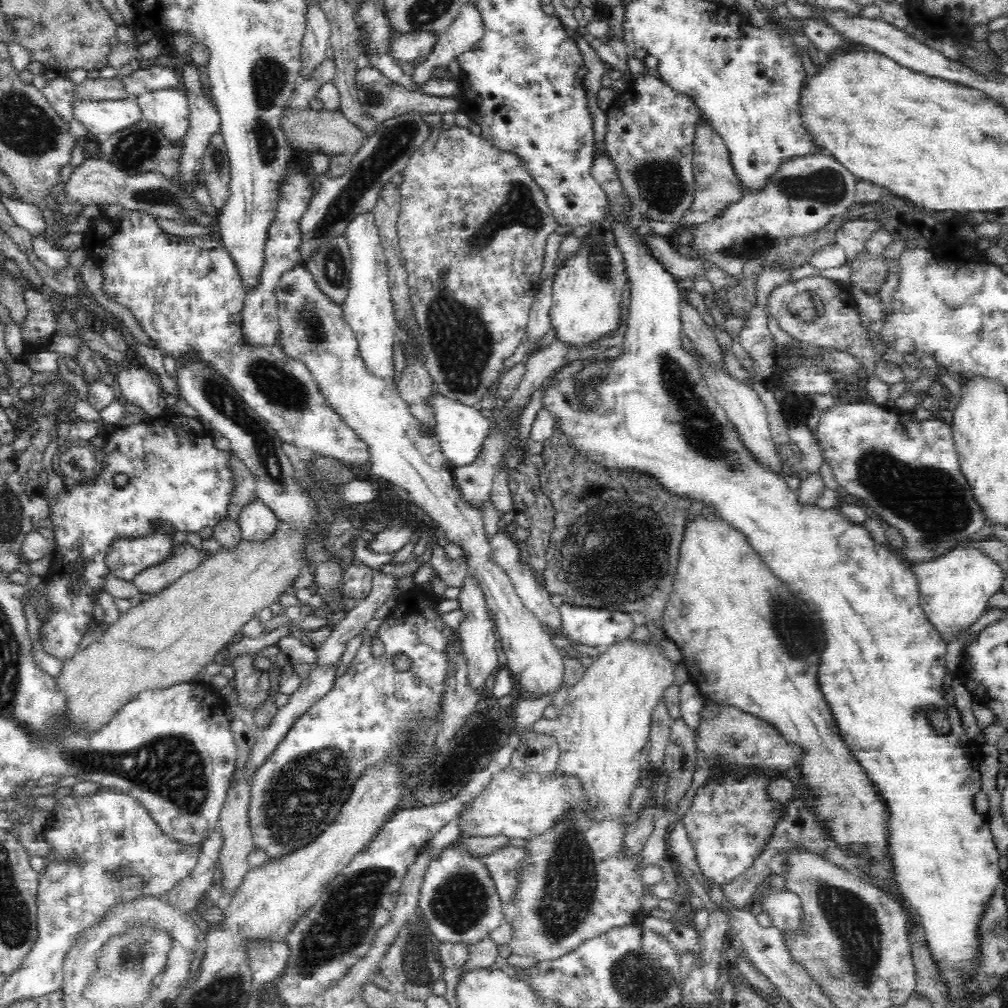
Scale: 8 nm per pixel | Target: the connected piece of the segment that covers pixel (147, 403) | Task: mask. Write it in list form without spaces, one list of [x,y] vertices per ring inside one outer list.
[[[129,367],[120,372],[116,381],[127,402],[139,405],[147,411],[151,419],[165,414],[158,406],[158,398],[162,395],[162,388],[152,372]]]

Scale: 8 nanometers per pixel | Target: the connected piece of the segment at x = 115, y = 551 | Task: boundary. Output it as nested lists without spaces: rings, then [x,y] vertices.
[[[159,530],[129,536],[116,534],[106,550],[106,568],[116,578],[131,581],[141,570],[166,558],[172,544],[170,533]]]

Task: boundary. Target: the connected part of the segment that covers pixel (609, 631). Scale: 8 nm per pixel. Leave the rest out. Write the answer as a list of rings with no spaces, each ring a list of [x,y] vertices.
[[[559,606],[564,630],[574,642],[590,648],[606,648],[632,634],[635,624],[631,614],[618,610],[600,610],[586,606]]]

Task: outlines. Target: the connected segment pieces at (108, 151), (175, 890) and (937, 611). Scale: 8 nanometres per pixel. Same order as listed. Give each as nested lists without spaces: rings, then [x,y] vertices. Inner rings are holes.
[[[142,118],[110,134],[108,139],[100,144],[100,150],[103,158],[130,175],[152,170],[171,178],[179,174],[183,145],[182,138],[168,138],[157,124]]]
[[[218,825],[202,845],[192,872],[166,893],[169,901],[182,912],[192,911],[197,906],[196,900],[212,887],[212,877],[220,862],[223,844],[224,837]]]
[[[984,540],[967,541],[954,547],[943,557],[915,566],[911,570],[918,579],[919,605],[945,639],[950,632],[956,632],[976,622],[982,610],[988,606],[990,598],[1002,590],[1002,584],[1007,578],[999,563],[983,550],[983,542]]]

